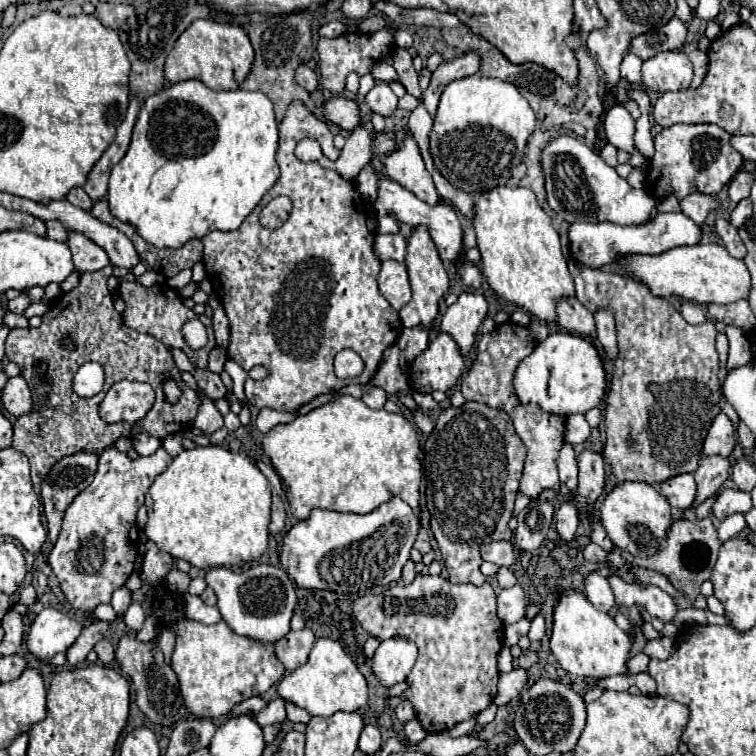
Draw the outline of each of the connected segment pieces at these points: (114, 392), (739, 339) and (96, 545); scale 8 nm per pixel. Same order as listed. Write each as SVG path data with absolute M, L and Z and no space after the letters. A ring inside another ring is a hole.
M115 383L99 406L99 414L107 423L137 423L153 407L155 393L147 383Z
M727 327L727 339L729 339L729 361L727 361L727 369L731 367L739 367L751 361L751 347L749 341L745 337L745 333L739 327Z
M109 447L99 455L99 467L93 483L87 489L83 489L67 507L63 515L61 533L49 553L49 567L55 573L63 595L75 609L93 613L93 609L99 603L109 603L113 591L119 589L135 569L137 545L139 545L139 531L137 531L135 517L145 501L145 493L149 485L159 473L163 473L169 467L169 463L171 463L169 453L163 447L149 457L139 455L137 459L129 459L127 453L119 453L115 447Z

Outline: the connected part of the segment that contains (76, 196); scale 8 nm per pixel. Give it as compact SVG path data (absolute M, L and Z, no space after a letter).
M73 187L69 193L67 193L67 197L65 197L69 203L73 203L75 207L81 207L81 209L85 209L85 211L89 211L91 209L91 205L93 205L93 201L89 199L89 195L81 189L81 187Z

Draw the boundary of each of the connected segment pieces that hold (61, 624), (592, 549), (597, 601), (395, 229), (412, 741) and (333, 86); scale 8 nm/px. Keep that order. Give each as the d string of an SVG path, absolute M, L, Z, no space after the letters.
M45 607L31 623L27 635L27 649L41 661L49 659L57 653L67 651L79 637L81 629L83 627L65 613L53 607Z
M587 543L585 547L583 547L583 559L585 561L591 561L591 563L597 563L597 561L607 561L607 555L605 555L605 551L601 549L601 547L597 547L597 543Z
M591 571L589 575L585 575L585 597L599 609L599 611L611 611L615 607L615 599L613 599L613 591L609 587L607 577L599 575L597 571Z
M379 217L377 225L377 233L399 233L399 223L393 217Z
M417 719L405 723L405 739L407 739L407 745L417 745L425 737L427 737L427 731L421 727L421 723Z
M377 31L377 33L345 33L339 37L321 37L317 41L317 53L319 53L319 73L321 73L321 85L329 89L333 95L341 95L345 91L345 77L355 71L359 75L371 71L371 67L389 55L389 49L393 49L393 37L389 31Z

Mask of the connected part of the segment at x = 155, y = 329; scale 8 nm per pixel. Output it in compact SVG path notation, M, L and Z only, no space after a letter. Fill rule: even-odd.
M121 281L119 285L119 295L125 301L125 325L137 329L139 333L149 333L153 337L157 337L159 341L163 341L167 347L175 347L181 349L197 367L207 367L207 355L209 351L215 347L215 339L213 339L213 327L211 327L211 317L209 315L201 315L201 323L207 327L207 335L209 335L209 343L199 349L193 351L185 339L183 339L183 325L191 319L197 319L197 315L187 309L179 297L179 293L175 289L171 289L169 285L153 285L153 287L143 287L139 281Z

